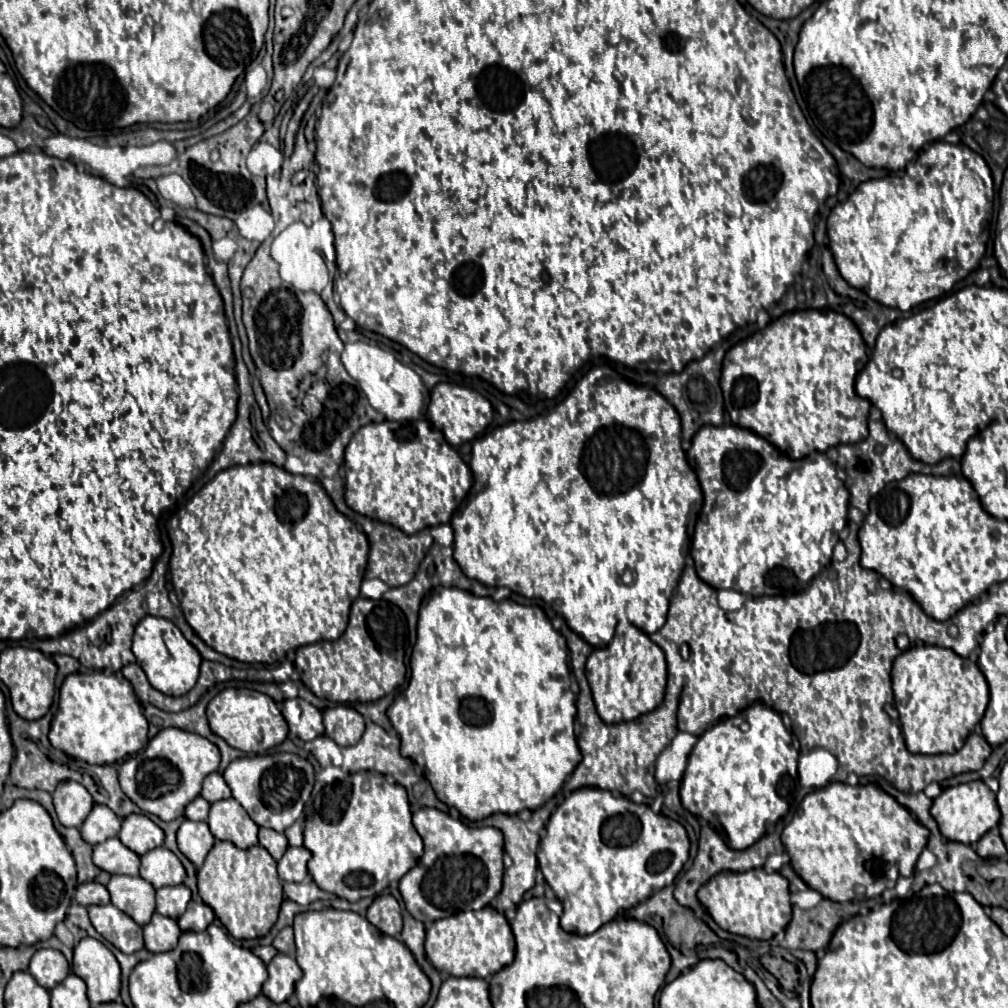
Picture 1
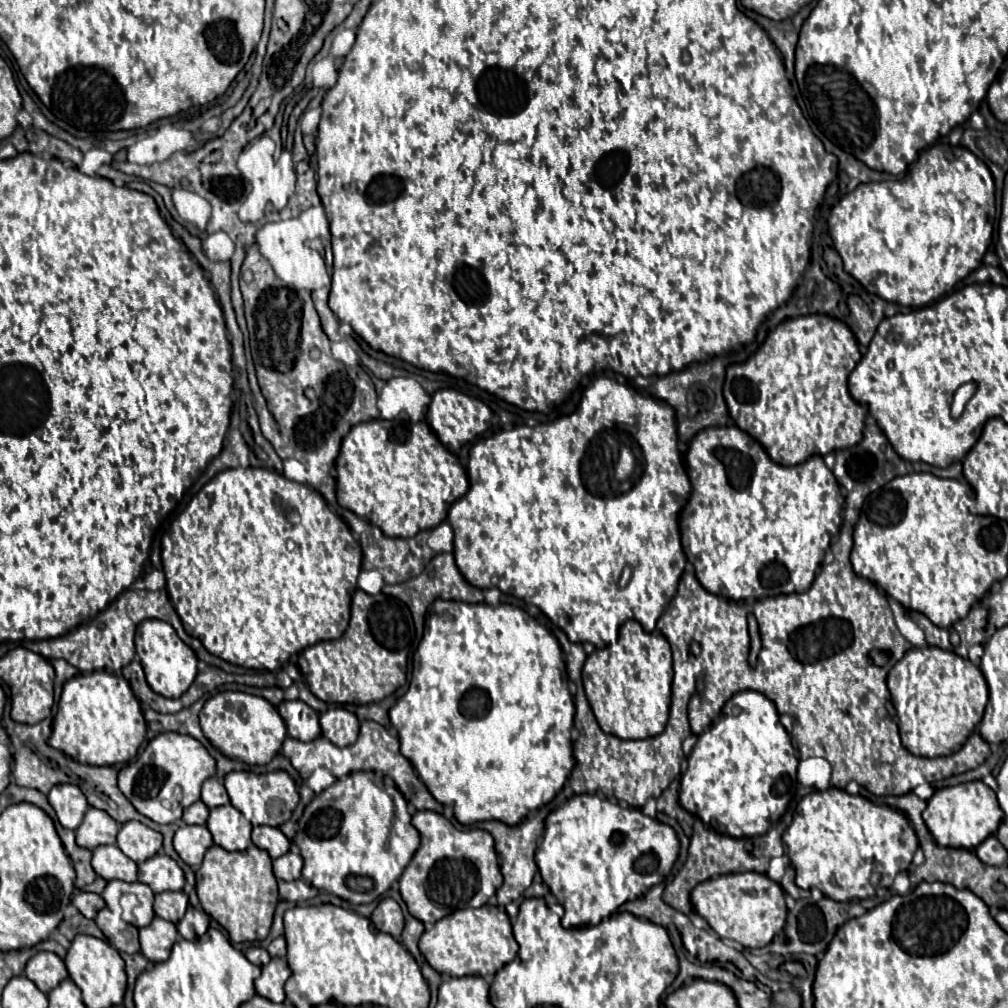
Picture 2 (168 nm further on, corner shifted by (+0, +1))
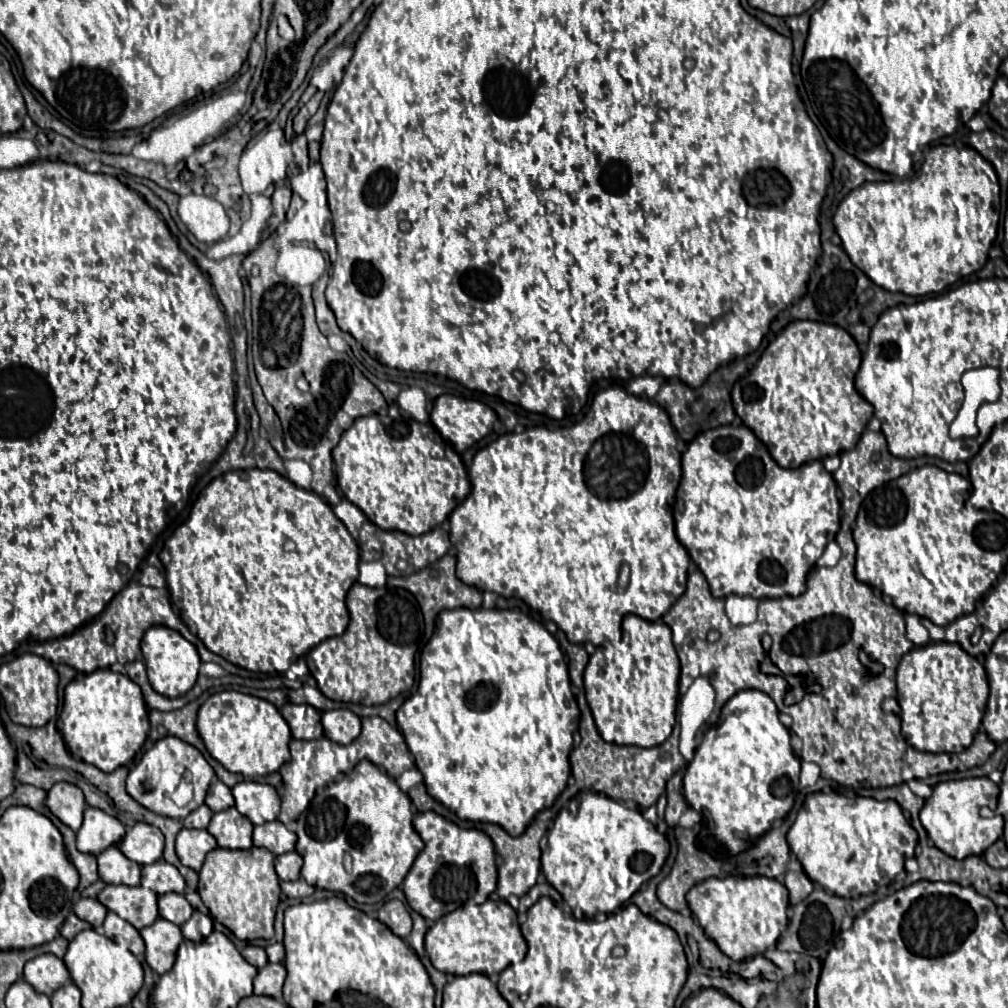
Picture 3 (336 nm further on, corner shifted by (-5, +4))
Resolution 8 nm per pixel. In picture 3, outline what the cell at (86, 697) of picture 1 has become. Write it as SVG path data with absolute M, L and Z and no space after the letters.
M113 670L77 674L65 688L57 728L73 758L93 764L101 772L113 772L135 758L149 734L147 706L141 688L137 688L129 676Z

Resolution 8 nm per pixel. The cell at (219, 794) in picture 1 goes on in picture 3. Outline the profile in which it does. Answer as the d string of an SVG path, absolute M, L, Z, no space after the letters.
M213 778L211 786L209 786L209 792L207 792L207 798L205 798L205 804L213 810L213 812L221 812L221 810L227 810L235 804L233 800L233 794L231 794L231 788L225 786L221 780Z

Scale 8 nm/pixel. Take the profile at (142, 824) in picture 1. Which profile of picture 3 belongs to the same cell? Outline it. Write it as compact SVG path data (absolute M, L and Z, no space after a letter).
M137 822L133 828L127 830L119 848L129 860L141 866L153 864L163 856L163 834L151 824Z

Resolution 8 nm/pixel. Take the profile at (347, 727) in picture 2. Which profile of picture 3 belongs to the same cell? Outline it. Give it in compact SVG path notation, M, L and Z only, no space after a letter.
M347 708L327 710L321 716L325 736L337 744L351 744L361 732L361 720Z

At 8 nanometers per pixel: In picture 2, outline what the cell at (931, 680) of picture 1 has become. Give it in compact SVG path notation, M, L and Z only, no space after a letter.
M912 647L888 673L888 689L898 713L902 745L920 757L956 753L984 715L988 685L982 671L954 651Z

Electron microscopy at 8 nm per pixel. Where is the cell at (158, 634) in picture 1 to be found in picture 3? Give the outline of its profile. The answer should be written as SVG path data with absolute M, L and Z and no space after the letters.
M153 626L149 632L145 632L141 640L141 650L143 650L143 662L147 666L147 676L155 692L167 698L177 698L183 696L189 688L193 688L197 674L199 674L199 656L195 646L185 640L179 632L173 632L171 628L165 626Z

